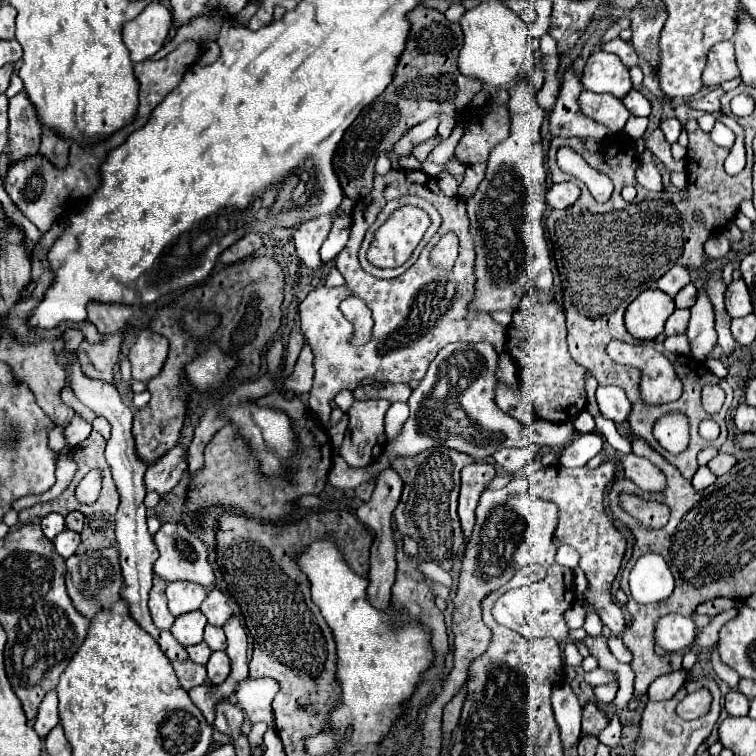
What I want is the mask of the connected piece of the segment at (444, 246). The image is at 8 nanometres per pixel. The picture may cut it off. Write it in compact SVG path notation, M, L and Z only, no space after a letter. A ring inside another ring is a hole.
M454 234L442 236L440 242L438 242L438 244L432 248L432 252L430 252L432 266L449 271L452 269L458 255L458 238L456 238Z

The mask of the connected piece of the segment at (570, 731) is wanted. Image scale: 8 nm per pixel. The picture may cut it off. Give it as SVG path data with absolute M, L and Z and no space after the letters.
M558 684L552 690L552 708L556 714L556 722L560 726L560 738L564 742L564 748L570 748L580 738L580 716L582 708L572 692L570 684Z

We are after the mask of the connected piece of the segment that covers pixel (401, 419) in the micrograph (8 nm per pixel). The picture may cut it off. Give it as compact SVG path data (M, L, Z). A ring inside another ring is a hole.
M406 402L390 404L390 408L386 412L386 436L388 436L388 440L392 440L400 434L400 426L406 422L406 418L408 418L408 404Z

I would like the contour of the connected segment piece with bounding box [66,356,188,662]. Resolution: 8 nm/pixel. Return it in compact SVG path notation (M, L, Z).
M72 356L72 362L66 366L66 382L70 384L70 388L76 392L78 400L86 406L90 406L98 416L104 416L110 426L112 426L112 436L106 444L106 462L112 468L112 476L114 482L118 486L118 494L120 494L120 506L116 512L116 540L118 540L118 550L120 550L120 566L122 566L122 576L126 582L126 588L122 590L122 598L130 604L130 614L132 618L152 636L156 638L158 646L162 648L162 652L166 654L168 660L186 660L186 648L170 634L170 630L160 630L154 626L150 612L148 612L148 592L152 588L152 566L158 558L158 550L154 544L154 536L148 532L146 526L146 506L144 506L144 472L148 470L148 464L144 460L138 458L136 454L136 444L134 444L134 436L132 436L132 410L120 400L118 390L114 388L114 384L110 382L100 382L100 380L92 380L88 376L82 374L80 362L76 356Z

